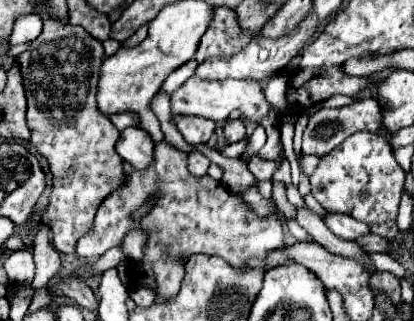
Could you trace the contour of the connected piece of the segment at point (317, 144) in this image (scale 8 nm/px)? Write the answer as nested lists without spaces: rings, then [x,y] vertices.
[[[356,100],[350,106],[344,106],[340,110],[318,110],[316,114],[310,116],[308,126],[304,130],[302,136],[302,154],[316,154],[316,156],[324,156],[328,152],[332,152],[338,144],[342,144],[350,134],[360,132],[360,130],[368,130],[378,134],[382,128],[380,124],[380,106],[376,100]]]

